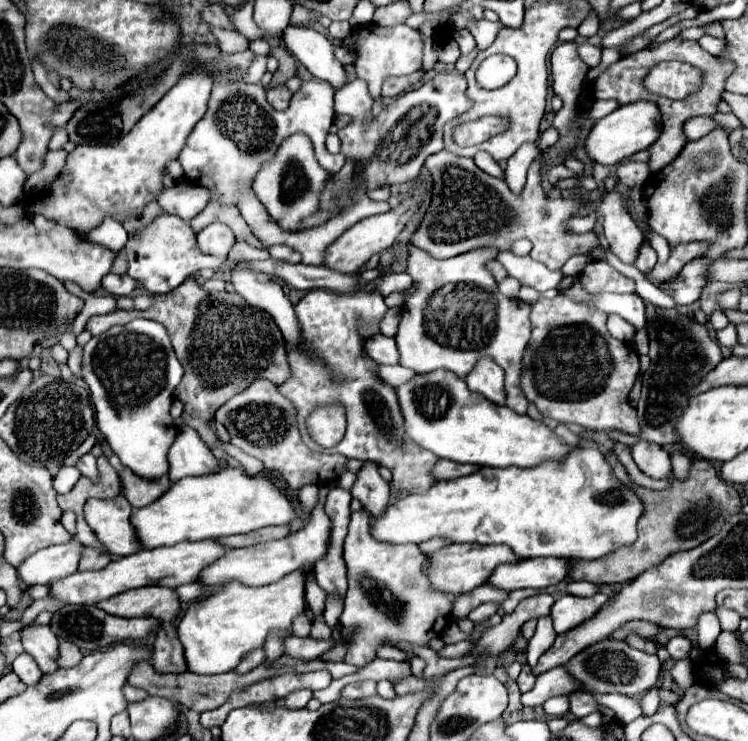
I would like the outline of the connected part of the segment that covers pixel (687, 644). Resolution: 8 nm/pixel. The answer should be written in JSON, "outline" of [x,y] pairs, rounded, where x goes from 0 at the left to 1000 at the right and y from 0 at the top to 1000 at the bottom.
{"outline":[[[904,857],[890,868],[890,876],[898,889],[920,889],[925,879],[925,865],[914,857]]]}

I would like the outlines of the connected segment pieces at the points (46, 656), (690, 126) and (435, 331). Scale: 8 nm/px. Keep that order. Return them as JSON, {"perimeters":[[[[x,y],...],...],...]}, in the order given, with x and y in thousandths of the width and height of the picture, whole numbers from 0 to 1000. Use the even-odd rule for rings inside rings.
{"perimeters":[[[[48,841],[35,843],[27,852],[27,857],[29,857],[32,879],[48,889],[56,908],[70,908],[78,903],[78,895],[75,895],[78,862],[67,852],[67,843],[48,843]]],[[[928,158],[928,161],[917,163],[917,169],[914,169],[914,179],[917,179],[920,188],[925,188],[925,190],[939,188],[941,182],[947,182],[947,179],[955,177],[955,174],[968,174],[971,182],[979,179],[979,174],[965,171],[965,169],[963,169],[960,163],[955,163],[952,158]]],[[[545,331],[545,360],[543,368],[551,374],[551,395],[543,401],[537,422],[543,430],[535,430],[529,463],[535,471],[535,493],[553,498],[556,503],[570,503],[580,498],[604,501],[607,506],[620,511],[634,498],[634,490],[642,482],[658,482],[676,503],[676,547],[695,560],[703,560],[706,538],[695,522],[698,503],[698,479],[709,457],[709,417],[711,412],[693,404],[676,404],[666,393],[666,382],[658,368],[650,363],[652,352],[660,352],[666,344],[663,336],[636,336],[604,350],[580,350],[570,344],[570,339]]]]}

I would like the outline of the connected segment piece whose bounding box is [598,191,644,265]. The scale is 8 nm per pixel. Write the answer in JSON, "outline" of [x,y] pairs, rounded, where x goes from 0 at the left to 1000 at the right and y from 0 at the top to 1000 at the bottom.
{"outline":[[[816,258],[807,263],[799,287],[807,296],[807,317],[813,323],[813,336],[837,358],[848,358],[856,331],[861,328],[861,317],[853,304],[840,290],[829,263]]]}

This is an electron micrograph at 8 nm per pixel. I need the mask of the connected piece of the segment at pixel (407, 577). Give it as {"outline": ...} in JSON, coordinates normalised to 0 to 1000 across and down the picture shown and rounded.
{"outline":[[[473,690],[460,727],[465,800],[455,843],[473,852],[460,892],[476,900],[500,892],[503,876],[516,868],[572,870],[575,862],[591,860],[610,808],[610,803],[575,798],[572,781],[564,773],[564,744],[559,735],[519,735],[500,730],[495,725],[495,700],[495,690]]]}

